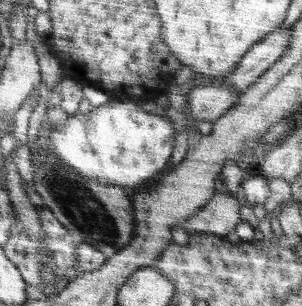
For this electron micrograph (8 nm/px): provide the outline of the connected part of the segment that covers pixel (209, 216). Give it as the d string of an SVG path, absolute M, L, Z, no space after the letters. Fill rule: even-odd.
M220 189L200 212L183 224L183 228L187 234L209 232L225 237L243 221L239 215L239 209L243 204L241 198L235 199L230 193Z

